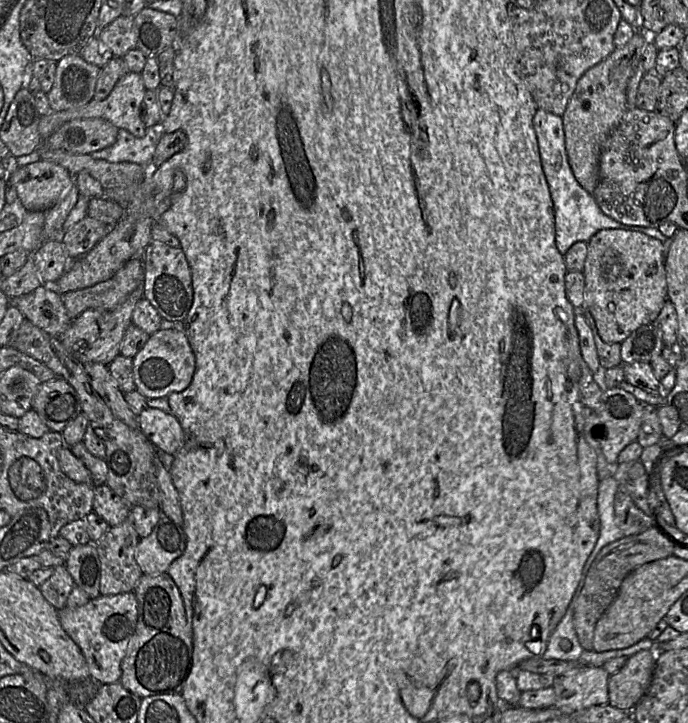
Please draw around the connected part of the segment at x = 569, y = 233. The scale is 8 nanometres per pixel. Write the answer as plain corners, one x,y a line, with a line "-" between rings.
538,108
533,118
533,128
536,134
539,155
545,174
555,213
555,242
559,252
564,255
576,242
588,242
601,229
624,229
642,232
662,241
664,255
667,256
672,238
664,236
658,228
622,224
605,215
594,198
576,180
568,162
565,149
565,133
562,117

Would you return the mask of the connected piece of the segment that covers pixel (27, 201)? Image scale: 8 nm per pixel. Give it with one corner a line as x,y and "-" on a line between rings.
42,158
19,167
7,178
27,211
46,211
73,188
73,175
67,169

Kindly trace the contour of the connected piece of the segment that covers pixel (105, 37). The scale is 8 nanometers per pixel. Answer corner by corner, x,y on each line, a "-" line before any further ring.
120,15
98,32
97,37
117,57
137,47
133,17

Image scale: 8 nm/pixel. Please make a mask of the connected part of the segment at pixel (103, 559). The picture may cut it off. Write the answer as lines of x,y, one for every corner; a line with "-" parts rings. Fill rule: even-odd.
126,520
110,528
96,544
101,566
100,595
134,591
143,575
135,559
140,539
132,521

